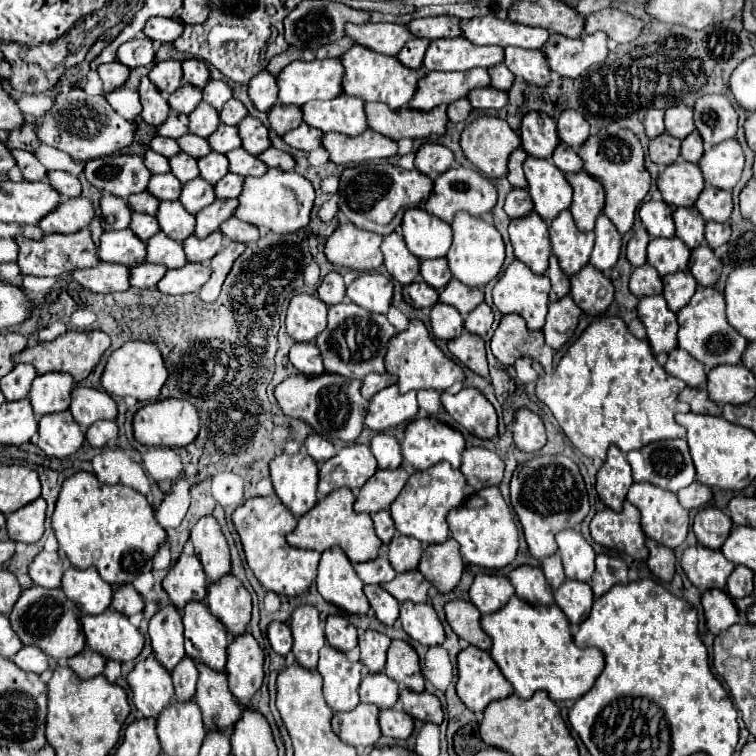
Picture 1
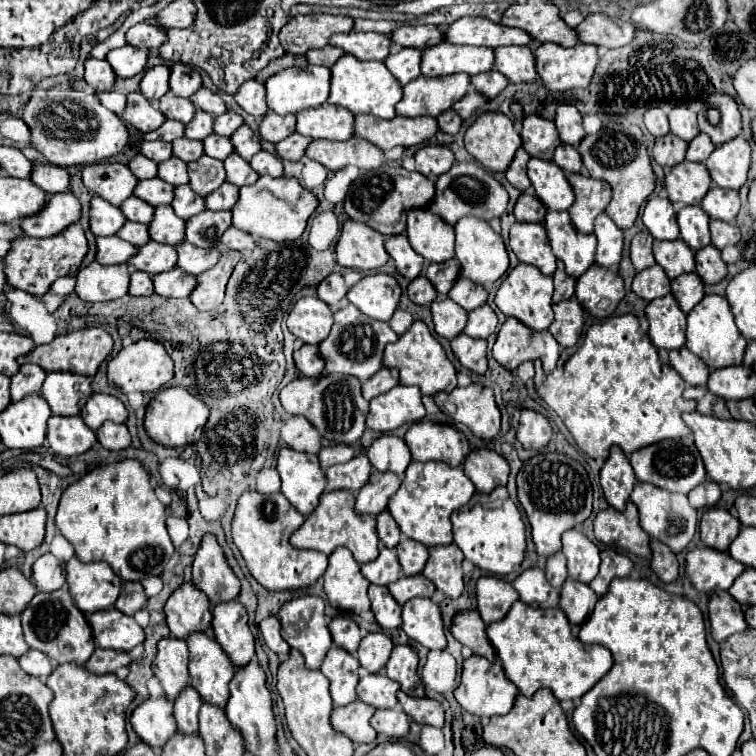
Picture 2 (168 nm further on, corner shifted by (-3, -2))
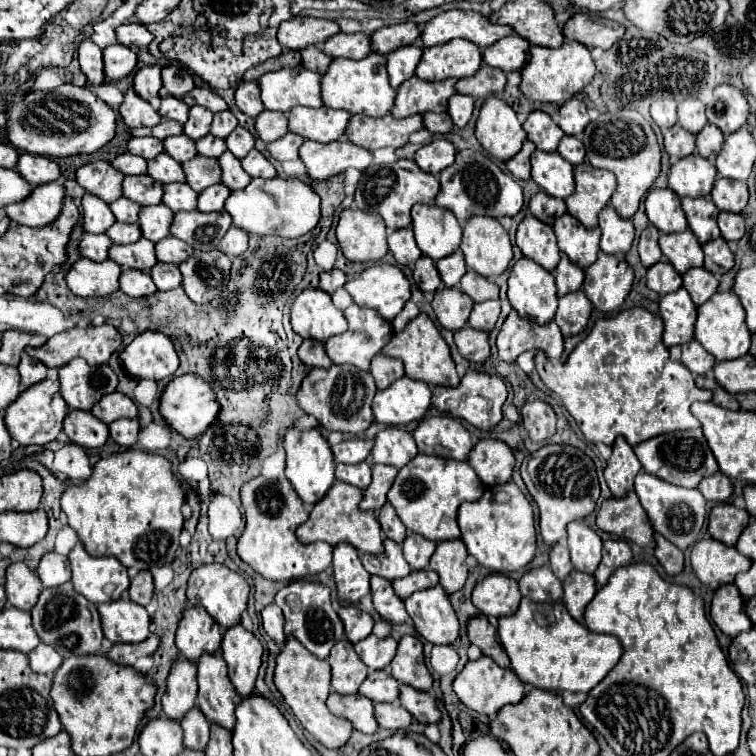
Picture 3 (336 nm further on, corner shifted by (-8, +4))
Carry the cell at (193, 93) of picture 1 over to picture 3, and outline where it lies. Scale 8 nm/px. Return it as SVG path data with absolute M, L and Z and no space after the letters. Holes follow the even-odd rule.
M166 96L162 100L162 106L160 106L160 116L162 118L170 118L170 120L178 120L178 122L186 122L188 118L188 112L190 112L190 106L180 100L180 98L172 98L172 96Z

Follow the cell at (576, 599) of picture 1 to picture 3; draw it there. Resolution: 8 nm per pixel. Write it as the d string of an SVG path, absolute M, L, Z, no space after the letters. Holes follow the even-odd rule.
M572 570L566 578L564 578L564 596L562 602L568 608L570 616L578 622L584 622L584 610L590 604L590 600L596 594L596 582L594 576Z

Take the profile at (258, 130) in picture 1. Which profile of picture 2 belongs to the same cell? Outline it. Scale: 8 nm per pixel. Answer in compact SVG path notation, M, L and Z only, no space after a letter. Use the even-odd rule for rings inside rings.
M243 124L241 128L237 128L237 132L233 132L231 144L233 144L235 152L237 152L243 160L251 160L251 158L261 150L257 134L255 134L247 124Z

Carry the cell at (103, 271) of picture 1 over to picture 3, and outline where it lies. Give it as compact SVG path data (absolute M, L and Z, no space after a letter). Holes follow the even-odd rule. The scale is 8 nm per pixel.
M80 258L72 264L70 272L66 274L68 288L82 298L88 296L110 296L112 292L118 292L118 278L122 274L122 266L116 262L104 260L104 262L92 262L86 258Z

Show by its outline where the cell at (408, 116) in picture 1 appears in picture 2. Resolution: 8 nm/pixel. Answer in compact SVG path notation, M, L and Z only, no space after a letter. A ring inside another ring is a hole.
M355 116L353 130L355 136L361 136L363 140L387 152L395 146L409 148L421 144L429 140L439 128L437 120L431 116L419 116L419 118L395 116L393 120L377 120L375 116Z

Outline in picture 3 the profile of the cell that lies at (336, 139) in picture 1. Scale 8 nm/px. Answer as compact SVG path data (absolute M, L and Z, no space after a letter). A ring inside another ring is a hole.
M340 138L328 144L306 140L300 148L300 158L304 160L308 174L314 180L330 178L348 168L366 170L374 160L370 150L350 144L348 138Z

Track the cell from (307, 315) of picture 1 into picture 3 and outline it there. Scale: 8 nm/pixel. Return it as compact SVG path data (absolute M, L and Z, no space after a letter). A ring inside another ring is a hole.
M306 288L292 304L290 322L296 334L312 340L326 340L346 330L344 314L320 288Z

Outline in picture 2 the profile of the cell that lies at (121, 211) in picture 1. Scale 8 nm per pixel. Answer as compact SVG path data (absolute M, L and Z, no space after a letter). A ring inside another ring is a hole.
M99 196L91 198L89 210L89 228L95 236L113 236L127 220L121 216L121 210L107 204Z

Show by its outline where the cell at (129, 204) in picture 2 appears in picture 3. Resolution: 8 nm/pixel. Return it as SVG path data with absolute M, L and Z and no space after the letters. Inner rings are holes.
M118 198L116 202L110 204L114 216L118 222L126 222L126 224L132 224L132 222L138 222L138 214L140 214L140 208L136 202L130 202L130 198Z

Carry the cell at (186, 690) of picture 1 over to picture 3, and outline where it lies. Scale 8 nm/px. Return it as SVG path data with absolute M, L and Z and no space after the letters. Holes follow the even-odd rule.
M194 706L186 718L182 718L182 730L184 730L184 746L194 748L194 750L204 750L208 736L210 736L210 722L198 714L198 708Z

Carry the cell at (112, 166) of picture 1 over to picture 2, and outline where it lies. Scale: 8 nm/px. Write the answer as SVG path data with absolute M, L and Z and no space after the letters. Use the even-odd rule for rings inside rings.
M91 164L83 168L81 180L85 188L89 188L93 194L101 196L113 206L119 206L125 202L137 184L137 178L131 176L129 168L125 164Z

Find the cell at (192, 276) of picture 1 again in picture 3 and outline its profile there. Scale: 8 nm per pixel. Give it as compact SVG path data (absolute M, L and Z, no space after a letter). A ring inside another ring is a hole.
M158 262L150 270L150 276L152 276L158 290L174 290L174 288L180 288L180 284L182 284L182 274L180 274L178 266Z

